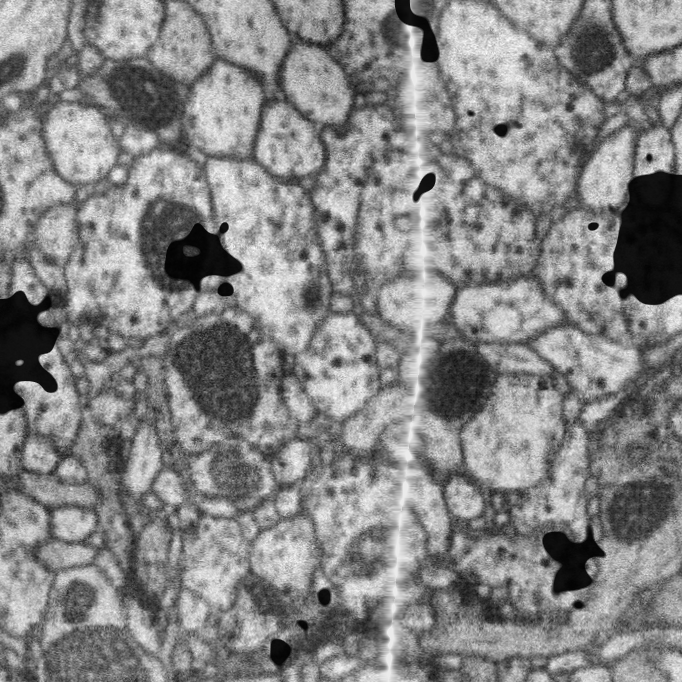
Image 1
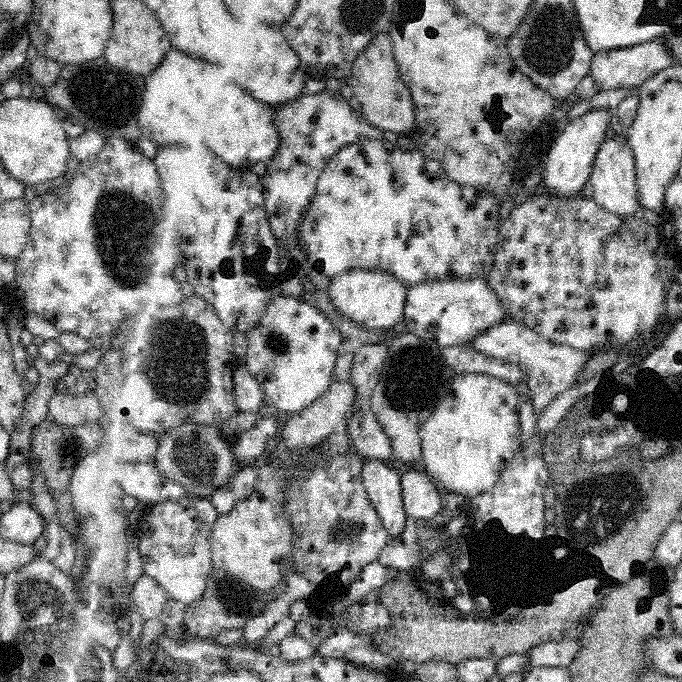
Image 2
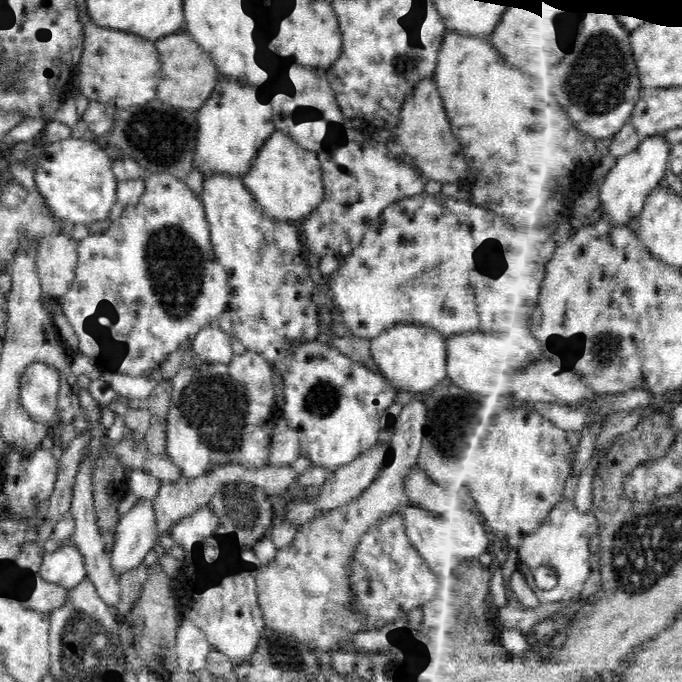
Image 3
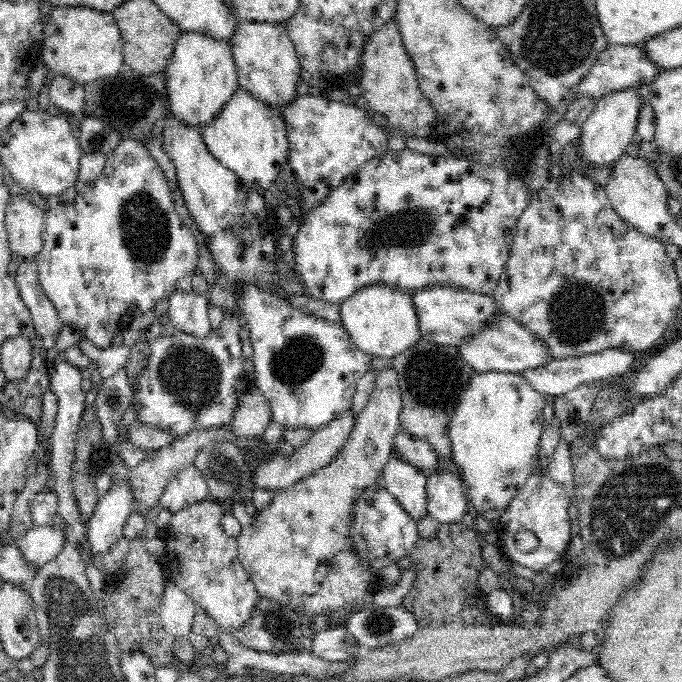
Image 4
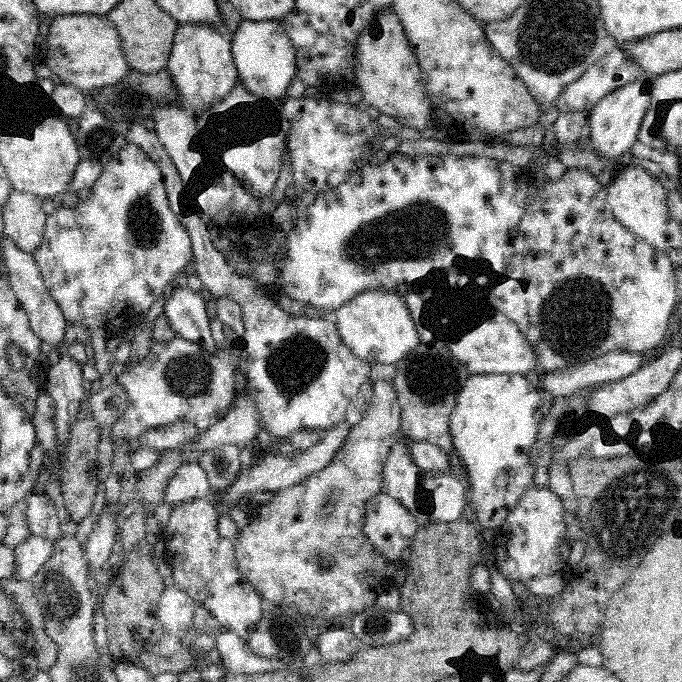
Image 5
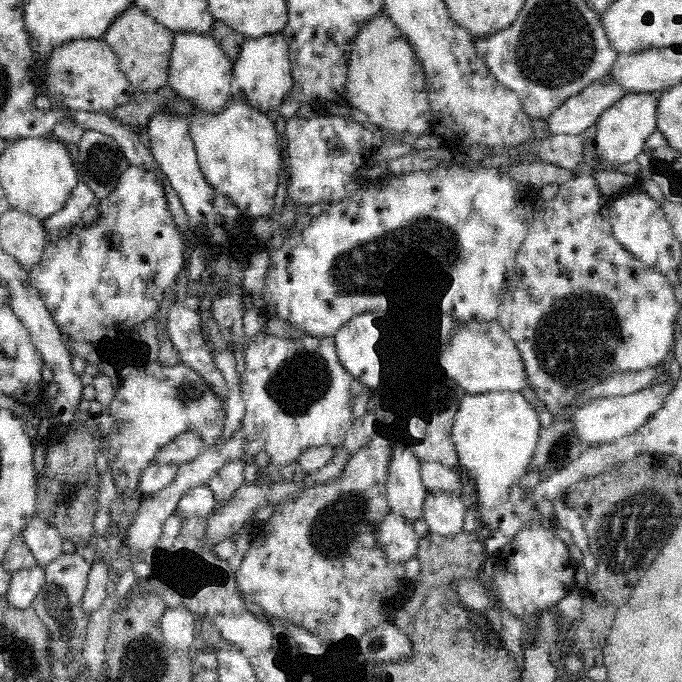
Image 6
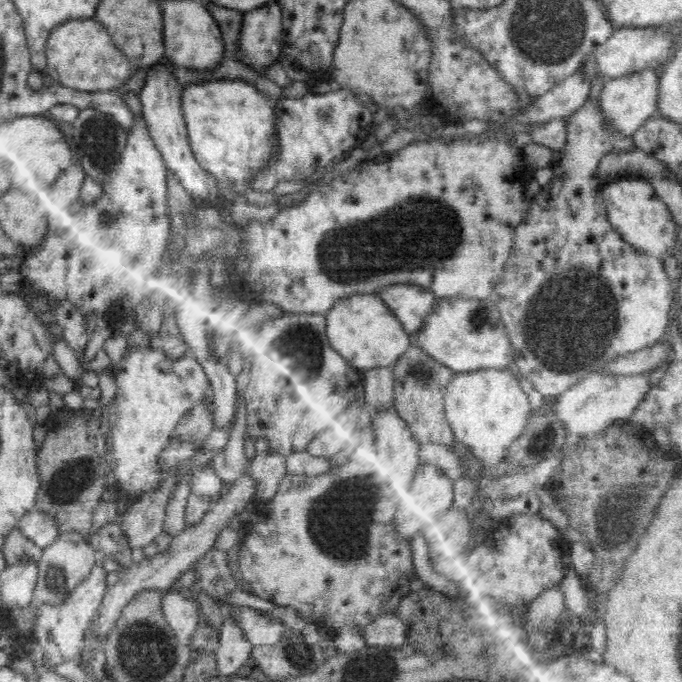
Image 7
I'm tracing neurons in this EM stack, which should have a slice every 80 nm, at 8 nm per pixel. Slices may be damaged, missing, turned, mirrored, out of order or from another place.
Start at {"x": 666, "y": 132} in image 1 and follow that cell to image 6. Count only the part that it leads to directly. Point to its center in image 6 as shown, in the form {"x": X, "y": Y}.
{"x": 637, "y": 222}

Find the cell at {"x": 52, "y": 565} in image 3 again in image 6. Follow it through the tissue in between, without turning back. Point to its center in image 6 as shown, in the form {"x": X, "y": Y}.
{"x": 25, "y": 585}

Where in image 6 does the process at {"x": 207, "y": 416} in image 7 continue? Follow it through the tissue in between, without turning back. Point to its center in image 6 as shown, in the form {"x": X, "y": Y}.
{"x": 186, "y": 448}

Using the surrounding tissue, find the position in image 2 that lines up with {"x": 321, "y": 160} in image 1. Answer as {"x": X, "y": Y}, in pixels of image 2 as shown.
{"x": 278, "y": 146}

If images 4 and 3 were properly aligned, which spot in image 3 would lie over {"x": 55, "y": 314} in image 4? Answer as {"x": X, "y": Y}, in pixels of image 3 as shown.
{"x": 81, "y": 345}

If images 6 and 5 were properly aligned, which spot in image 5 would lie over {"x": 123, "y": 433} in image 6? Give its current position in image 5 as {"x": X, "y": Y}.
{"x": 121, "y": 414}

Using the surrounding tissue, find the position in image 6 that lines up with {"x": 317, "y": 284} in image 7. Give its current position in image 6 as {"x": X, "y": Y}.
{"x": 323, "y": 307}

